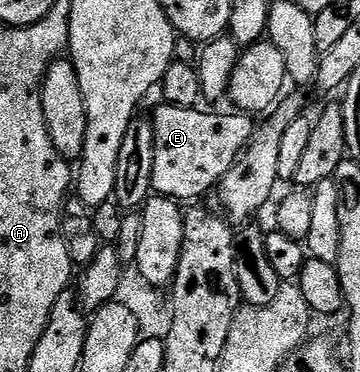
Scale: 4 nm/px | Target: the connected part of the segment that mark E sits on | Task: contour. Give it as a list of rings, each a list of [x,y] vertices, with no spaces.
[[[160,104],[156,111],[150,114],[154,128],[154,168],[152,169],[152,189],[157,195],[165,198],[185,200],[184,198],[200,198],[207,190],[215,191],[220,185],[220,179],[230,172],[248,143],[252,141],[254,122],[244,114],[207,114],[204,108],[191,106],[169,106]]]

